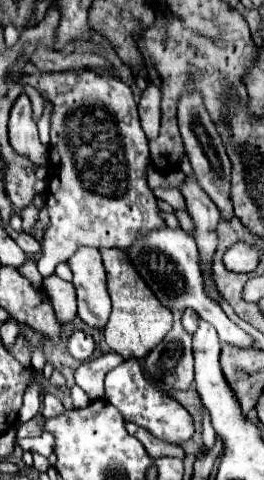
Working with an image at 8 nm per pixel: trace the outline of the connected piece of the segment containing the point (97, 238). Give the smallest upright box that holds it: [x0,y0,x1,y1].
[22,71,166,277]

